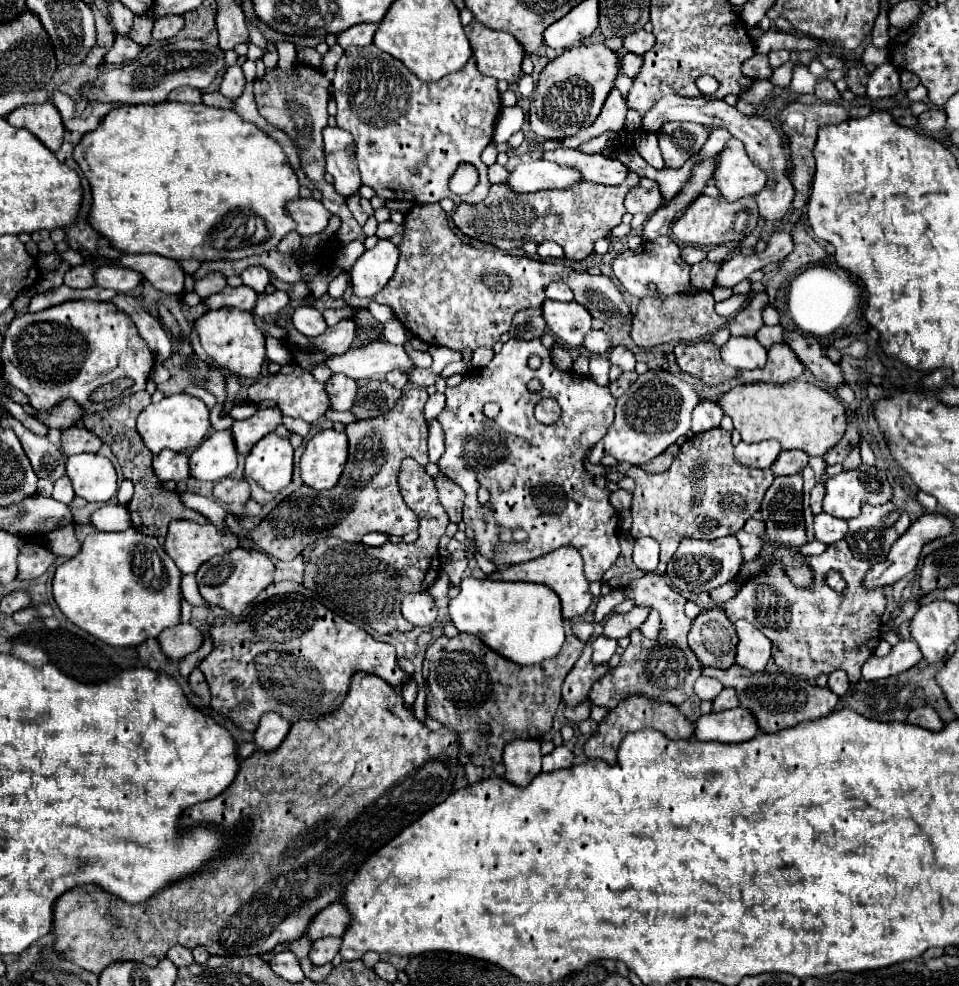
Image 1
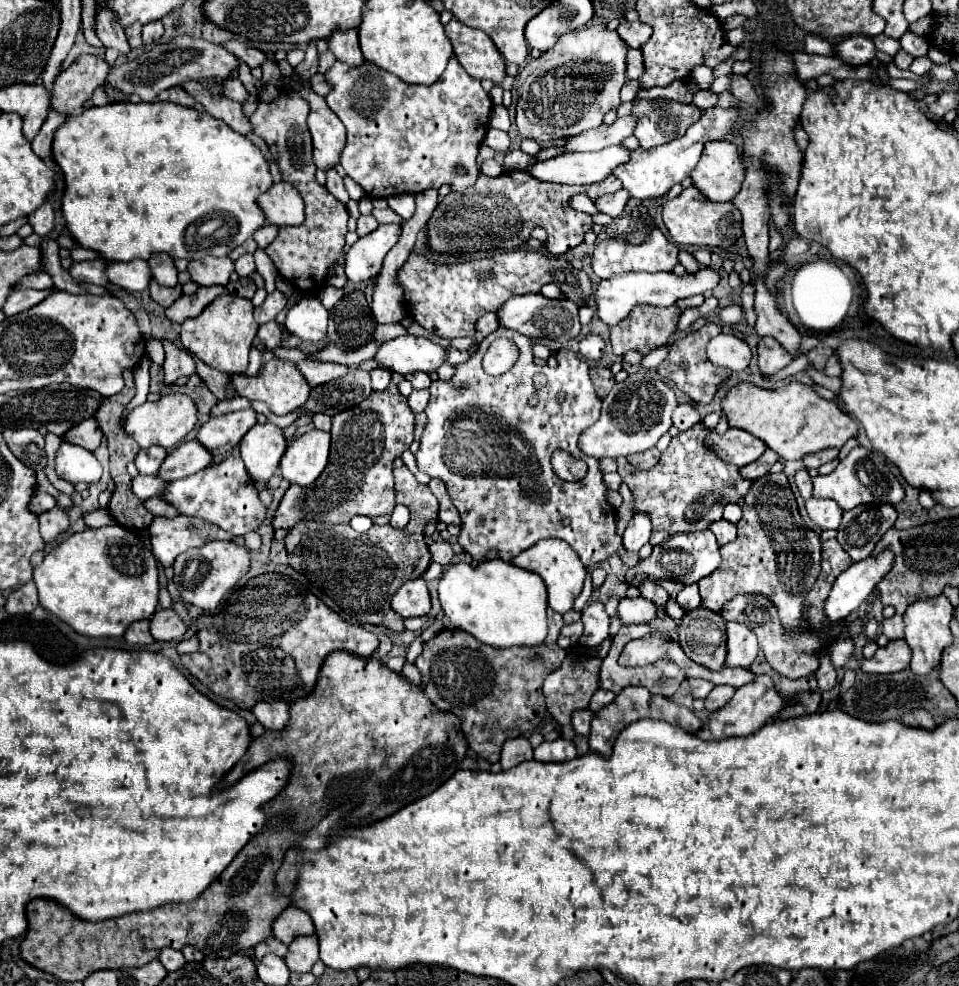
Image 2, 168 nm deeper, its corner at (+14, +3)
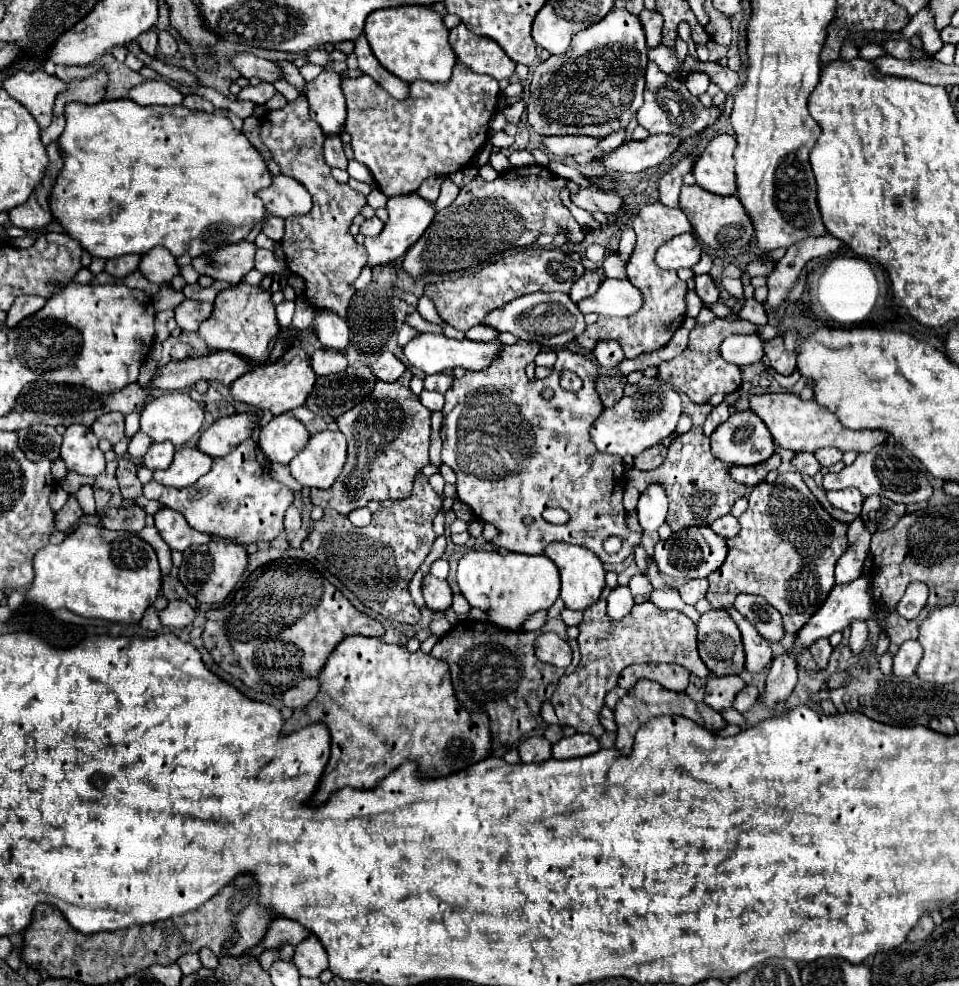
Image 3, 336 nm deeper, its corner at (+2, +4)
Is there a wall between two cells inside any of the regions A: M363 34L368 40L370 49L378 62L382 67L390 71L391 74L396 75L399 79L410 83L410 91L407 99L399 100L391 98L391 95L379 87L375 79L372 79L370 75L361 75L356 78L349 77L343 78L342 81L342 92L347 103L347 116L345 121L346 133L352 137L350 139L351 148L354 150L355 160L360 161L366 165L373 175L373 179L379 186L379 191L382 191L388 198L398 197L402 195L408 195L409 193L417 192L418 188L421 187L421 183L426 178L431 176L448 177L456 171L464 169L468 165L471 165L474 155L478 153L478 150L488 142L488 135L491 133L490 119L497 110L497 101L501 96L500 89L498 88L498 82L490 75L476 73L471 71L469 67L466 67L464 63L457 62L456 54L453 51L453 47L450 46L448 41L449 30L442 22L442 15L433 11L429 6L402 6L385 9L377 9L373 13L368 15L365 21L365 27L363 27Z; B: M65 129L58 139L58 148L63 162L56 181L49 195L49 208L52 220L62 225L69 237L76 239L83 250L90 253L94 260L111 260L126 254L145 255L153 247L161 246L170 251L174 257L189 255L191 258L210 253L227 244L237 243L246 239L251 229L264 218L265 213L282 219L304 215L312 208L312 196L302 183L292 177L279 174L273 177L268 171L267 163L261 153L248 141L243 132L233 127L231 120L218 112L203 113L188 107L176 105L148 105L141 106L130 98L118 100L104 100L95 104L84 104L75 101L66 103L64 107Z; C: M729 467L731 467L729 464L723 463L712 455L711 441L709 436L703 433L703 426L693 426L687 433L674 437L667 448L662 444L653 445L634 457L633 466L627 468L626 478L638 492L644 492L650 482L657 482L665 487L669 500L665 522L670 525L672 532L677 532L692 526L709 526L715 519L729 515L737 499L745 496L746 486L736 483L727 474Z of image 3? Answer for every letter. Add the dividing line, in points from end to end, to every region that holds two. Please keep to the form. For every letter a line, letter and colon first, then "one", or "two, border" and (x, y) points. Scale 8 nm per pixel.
A: two, border (457, 62), (453, 65), (451, 75), (444, 82), (419, 79), (410, 84)
B: two, border (272, 176), (269, 184), (257, 193), (266, 211)
C: two, border (667, 448), (666, 455), (660, 466), (646, 471), (633, 466)

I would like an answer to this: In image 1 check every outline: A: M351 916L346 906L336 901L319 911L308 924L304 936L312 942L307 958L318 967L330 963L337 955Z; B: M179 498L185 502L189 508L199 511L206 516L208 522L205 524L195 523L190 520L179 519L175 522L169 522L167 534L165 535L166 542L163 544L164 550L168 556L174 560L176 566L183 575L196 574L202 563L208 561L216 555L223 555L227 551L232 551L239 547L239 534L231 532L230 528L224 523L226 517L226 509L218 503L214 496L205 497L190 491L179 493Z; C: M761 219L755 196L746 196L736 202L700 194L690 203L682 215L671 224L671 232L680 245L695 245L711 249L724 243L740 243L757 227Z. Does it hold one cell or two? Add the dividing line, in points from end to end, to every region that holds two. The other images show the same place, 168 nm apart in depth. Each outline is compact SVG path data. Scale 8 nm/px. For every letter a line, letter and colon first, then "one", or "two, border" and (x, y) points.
A: two, border (340, 938), (330, 935), (313, 941)
B: two, border (208, 521), (215, 524), (223, 532), (230, 532)
C: one

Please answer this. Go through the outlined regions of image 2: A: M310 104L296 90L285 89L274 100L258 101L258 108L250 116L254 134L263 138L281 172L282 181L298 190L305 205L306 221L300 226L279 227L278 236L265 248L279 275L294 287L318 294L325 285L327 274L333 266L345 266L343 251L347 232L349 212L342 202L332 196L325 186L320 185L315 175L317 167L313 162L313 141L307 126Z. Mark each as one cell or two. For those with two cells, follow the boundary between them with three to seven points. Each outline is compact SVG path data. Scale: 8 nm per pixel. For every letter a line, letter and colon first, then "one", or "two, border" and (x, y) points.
A: one

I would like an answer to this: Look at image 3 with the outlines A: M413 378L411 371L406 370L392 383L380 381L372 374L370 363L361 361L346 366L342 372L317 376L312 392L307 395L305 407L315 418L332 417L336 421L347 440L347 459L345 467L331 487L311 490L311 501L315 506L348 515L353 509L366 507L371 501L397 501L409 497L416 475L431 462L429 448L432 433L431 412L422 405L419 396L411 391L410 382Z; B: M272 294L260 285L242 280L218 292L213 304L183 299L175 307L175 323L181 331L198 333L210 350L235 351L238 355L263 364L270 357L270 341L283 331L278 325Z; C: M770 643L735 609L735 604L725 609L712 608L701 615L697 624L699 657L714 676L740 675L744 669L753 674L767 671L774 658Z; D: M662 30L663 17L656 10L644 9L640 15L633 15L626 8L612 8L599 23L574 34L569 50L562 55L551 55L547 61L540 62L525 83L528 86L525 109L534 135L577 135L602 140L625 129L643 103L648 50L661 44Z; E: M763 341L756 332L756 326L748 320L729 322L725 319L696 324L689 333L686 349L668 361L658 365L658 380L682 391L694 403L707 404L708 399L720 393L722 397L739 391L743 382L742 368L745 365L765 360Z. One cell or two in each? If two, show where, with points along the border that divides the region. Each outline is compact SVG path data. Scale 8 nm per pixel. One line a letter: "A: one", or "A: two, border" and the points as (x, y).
A: two, border (376, 379), (370, 392), (335, 420)
B: two, border (213, 304), (209, 316), (199, 325), (197, 332)
C: two, border (725, 609), (737, 627), (742, 639), (745, 668)
D: two, border (639, 15), (638, 18), (644, 31), (645, 42), (649, 47)
E: two, border (755, 332), (730, 334), (719, 346), (721, 356), (741, 369)

